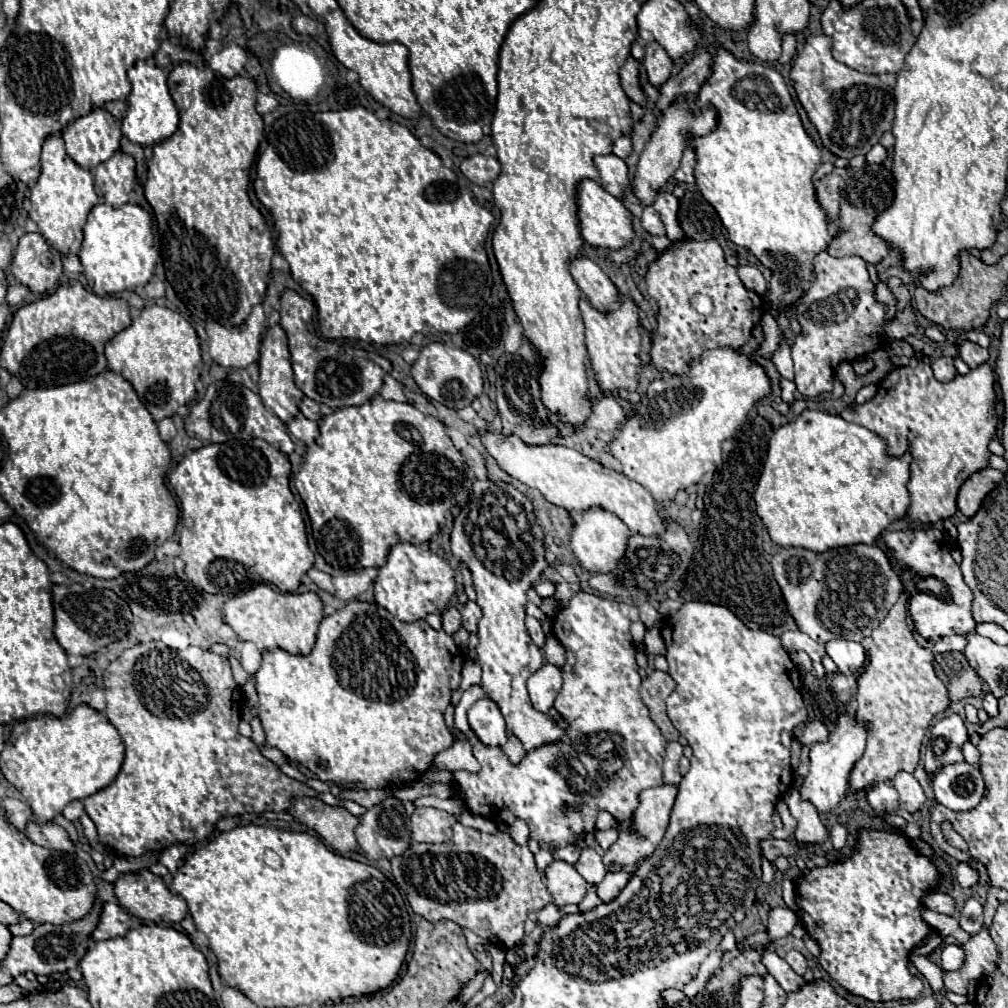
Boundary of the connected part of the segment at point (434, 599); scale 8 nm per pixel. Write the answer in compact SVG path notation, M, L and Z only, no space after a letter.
M397 543L375 579L375 601L401 621L425 619L429 613L445 611L455 595L455 571L447 561L431 551L423 551L411 543Z

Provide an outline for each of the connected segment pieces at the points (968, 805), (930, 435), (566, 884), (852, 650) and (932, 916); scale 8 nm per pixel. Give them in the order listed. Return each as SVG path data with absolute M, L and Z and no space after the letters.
M969 763L943 767L933 775L931 787L937 803L949 807L951 811L975 809L985 793L985 783L981 779L979 767Z
M913 361L907 367L895 367L881 383L877 395L859 407L847 407L841 417L853 423L859 423L873 433L881 435L889 443L889 453L891 455L903 455L905 451L911 451L913 461L911 461L911 479L907 483L909 495L911 495L911 507L909 507L909 517L915 519L919 525L933 525L941 519L949 519L957 511L957 493L959 487L965 483L965 479L975 473L985 469L989 463L989 441L995 435L997 429L997 415L995 415L995 371L989 363L983 363L975 369L971 369L967 375L957 375L949 383L939 383L933 373L929 363L923 361Z
M555 861L545 871L545 885L553 897L553 903L563 907L569 903L581 903L589 883L575 871L573 865L565 861Z
M833 639L827 643L827 655L835 661L837 669L847 675L853 677L863 669L865 663L865 647L861 643L855 641L845 641L845 639Z
M923 907L923 909L921 909L921 915L923 915L923 921L925 921L925 923L929 923L933 929L937 929L943 937L945 937L945 935L953 935L961 946L969 941L971 937L971 935L969 935L969 933L965 933L965 931L959 927L959 923L957 923L953 917L949 917L949 915L935 913L935 911L927 909L927 907Z

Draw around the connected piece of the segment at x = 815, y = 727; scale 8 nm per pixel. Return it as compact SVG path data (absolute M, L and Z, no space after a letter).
M821 721L807 723L807 725L801 729L801 733L797 735L797 739L799 739L803 745L807 745L807 747L811 747L813 743L827 741L827 737L829 737L829 731L827 731L827 727L825 727Z

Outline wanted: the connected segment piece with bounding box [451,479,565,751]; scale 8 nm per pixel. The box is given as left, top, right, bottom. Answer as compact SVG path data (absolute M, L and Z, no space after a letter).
M475 481L473 483L473 491L469 495L469 501L465 505L465 509L461 509L461 513L455 519L455 527L451 533L451 551L455 555L455 559L465 565L471 571L473 577L473 585L477 591L477 599L475 603L481 607L483 617L479 621L479 645L477 645L477 659L479 665L483 669L481 675L481 687L487 691L489 699L493 699L505 721L507 721L507 731L517 735L519 741L523 743L525 751L531 751L539 745L545 743L555 743L563 737L563 729L559 729L555 725L553 719L549 719L549 715L533 709L531 701L529 701L529 693L527 693L527 679L543 665L543 655L539 651L539 647L531 641L531 637L527 635L527 627L525 627L525 603L527 603L527 591L533 587L535 581L539 581L541 571L549 567L549 563L545 561L545 543L543 543L543 529L539 527L535 515L533 515L533 505L531 501L511 483L505 481Z

